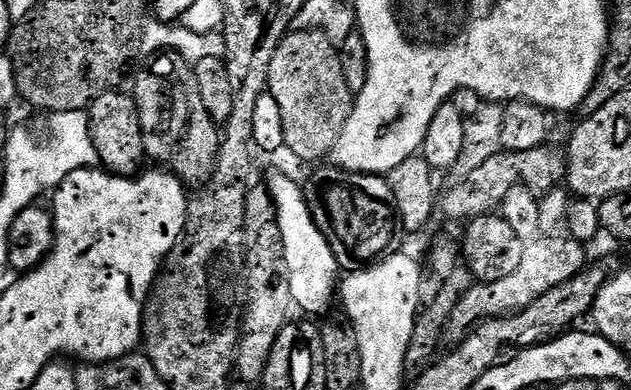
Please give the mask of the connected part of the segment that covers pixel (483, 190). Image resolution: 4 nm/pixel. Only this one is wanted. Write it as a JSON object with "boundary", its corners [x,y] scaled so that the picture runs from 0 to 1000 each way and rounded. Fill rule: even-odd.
{"boundary":[[[875,372],[832,387],[792,387],[762,426],[753,431],[739,464],[708,485],[696,503],[694,541],[710,562],[740,567],[761,551],[778,551],[797,523],[810,479],[832,477],[851,495],[875,490],[900,454],[900,403],[892,385],[880,387]]]}

